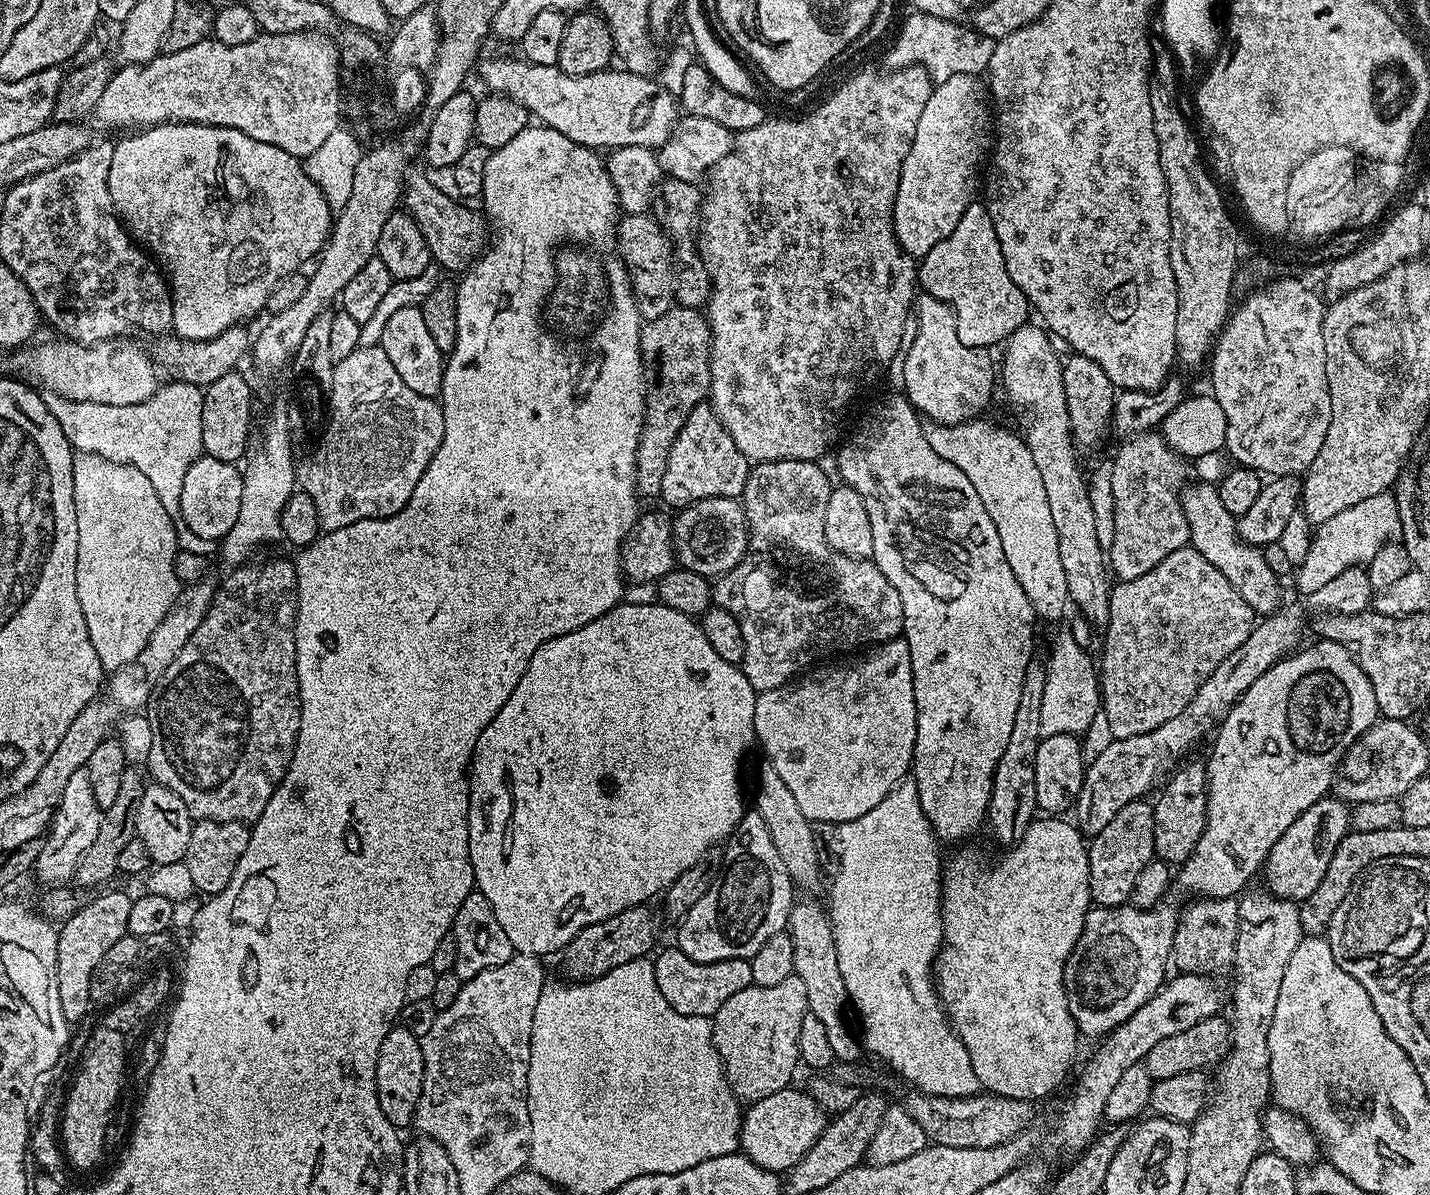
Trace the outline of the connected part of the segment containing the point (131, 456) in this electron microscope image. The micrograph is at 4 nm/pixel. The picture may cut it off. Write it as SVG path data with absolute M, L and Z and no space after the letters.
M173 379L172 384L165 383L156 389L149 400L134 406L102 406L102 402L78 402L70 398L44 396L50 414L62 426L62 434L72 443L77 453L85 452L91 456L101 456L111 464L129 464L150 478L150 486L162 498L162 502L172 506L182 494L182 478L186 478L186 470L203 453L202 446L202 398L204 388L199 384L187 384L185 380Z

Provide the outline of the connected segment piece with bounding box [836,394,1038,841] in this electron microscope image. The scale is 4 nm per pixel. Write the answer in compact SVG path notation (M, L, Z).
M897 394L890 397L873 416L866 417L861 422L860 429L848 441L846 440L839 445L841 448L836 456L836 468L844 479L841 481L860 495L866 506L866 514L870 514L872 563L878 566L878 570L882 570L882 574L886 574L886 582L890 582L890 586L898 590L898 598L902 598L904 615L902 638L910 646L910 666L914 670L914 702L918 714L918 734L910 776L916 781L918 802L922 802L922 810L937 837L941 841L964 840L982 828L988 814L988 803L992 797L992 775L998 766L998 758L1002 758L1002 750L1006 750L1006 741L1010 738L1010 729L1014 727L1014 714L1018 710L1018 702L1022 702L1022 678L1026 678L1026 666L1034 658L1032 623L1037 623L1038 617L1030 606L1030 598L1026 598L1026 590L1022 590L1022 586L1014 578L1010 562L1006 562L1002 538L998 538L998 530L994 522L990 522L990 514L986 514L986 506L982 506L978 490L974 490L970 478L966 478L966 474L962 474L958 466L934 454L930 442L926 442L924 437L921 417L907 396Z

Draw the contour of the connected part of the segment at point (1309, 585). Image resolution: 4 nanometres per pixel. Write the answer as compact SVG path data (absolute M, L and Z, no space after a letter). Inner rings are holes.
M1391 491L1366 498L1365 501L1334 514L1334 518L1326 518L1326 522L1315 525L1310 551L1306 554L1303 565L1295 569L1297 590L1305 594L1317 592L1322 590L1322 586L1326 586L1326 582L1334 582L1334 578L1338 578L1338 574L1342 574L1347 568L1373 560L1381 544L1389 539L1388 532L1395 533L1399 526L1396 497Z

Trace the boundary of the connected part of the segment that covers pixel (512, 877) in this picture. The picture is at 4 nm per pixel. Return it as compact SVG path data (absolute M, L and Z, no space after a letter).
M621 602L602 614L602 618L594 618L594 622L586 622L586 626L570 634L542 642L539 652L530 658L526 674L518 678L516 692L510 694L500 715L488 723L478 738L468 776L470 862L476 888L483 893L486 902L490 902L498 926L506 930L513 953L541 958L547 958L551 952L559 953L586 926L622 914L627 908L648 904L651 896L659 897L676 877L686 874L694 862L701 860L711 848L727 841L746 811L740 797L740 759L748 743L756 740L754 706L757 695L756 689L745 678L743 667L719 657L691 619L659 602Z

